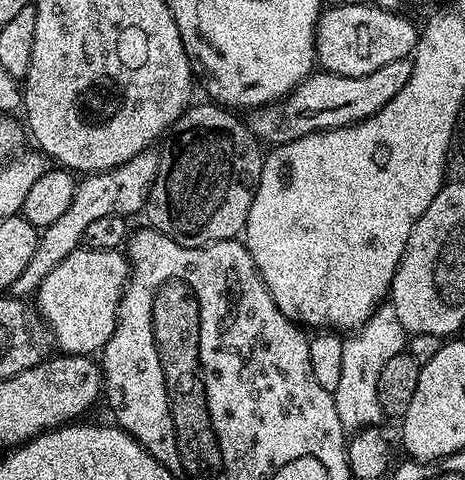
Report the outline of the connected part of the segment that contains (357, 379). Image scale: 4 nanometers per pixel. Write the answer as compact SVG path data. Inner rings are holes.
M389 302L379 303L361 328L351 331L343 339L340 382L332 393L343 429L361 430L383 423L380 398L376 398L376 382L380 382L380 370L384 370L384 362L396 358L396 354L404 351L407 344L408 334L404 326L400 326L400 318L396 318L396 310Z

